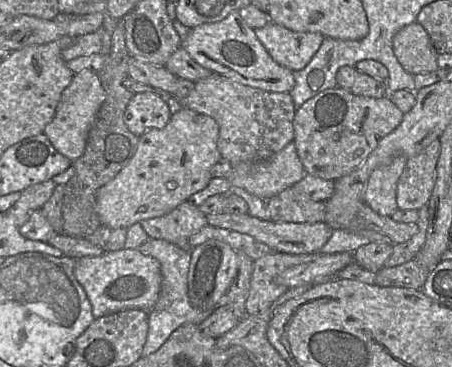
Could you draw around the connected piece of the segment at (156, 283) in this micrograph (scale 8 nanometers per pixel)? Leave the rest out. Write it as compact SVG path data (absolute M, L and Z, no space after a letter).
M136 248L77 258L74 275L90 300L95 318L125 309L150 311L157 303L161 291L162 275L159 261Z

